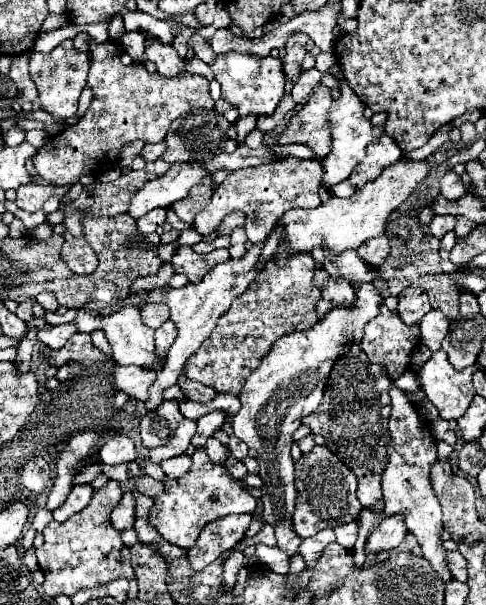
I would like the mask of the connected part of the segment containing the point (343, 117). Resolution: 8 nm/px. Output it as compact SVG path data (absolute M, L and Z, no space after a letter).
M335 64L329 70L337 80L339 80L339 98L333 100L331 110L329 110L329 122L331 122L331 152L327 154L327 158L321 162L323 166L323 178L321 178L321 186L325 190L331 190L331 186L343 182L349 178L349 174L353 172L353 168L363 160L365 156L365 148L369 142L377 140L381 134L385 134L385 128L373 128L369 124L369 120L363 116L363 102L359 102L359 98L355 98L353 90L347 86L347 80L343 78L343 70L339 70L339 64Z

